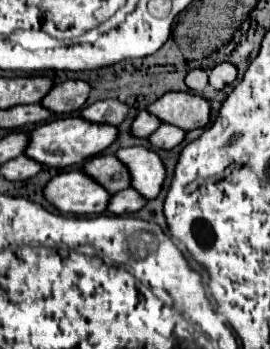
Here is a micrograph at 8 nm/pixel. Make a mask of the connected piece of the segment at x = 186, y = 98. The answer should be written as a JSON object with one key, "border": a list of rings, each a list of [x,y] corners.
{"border":[[[166,93],[148,107],[150,113],[160,117],[164,123],[192,131],[210,123],[210,101],[194,93]]]}

